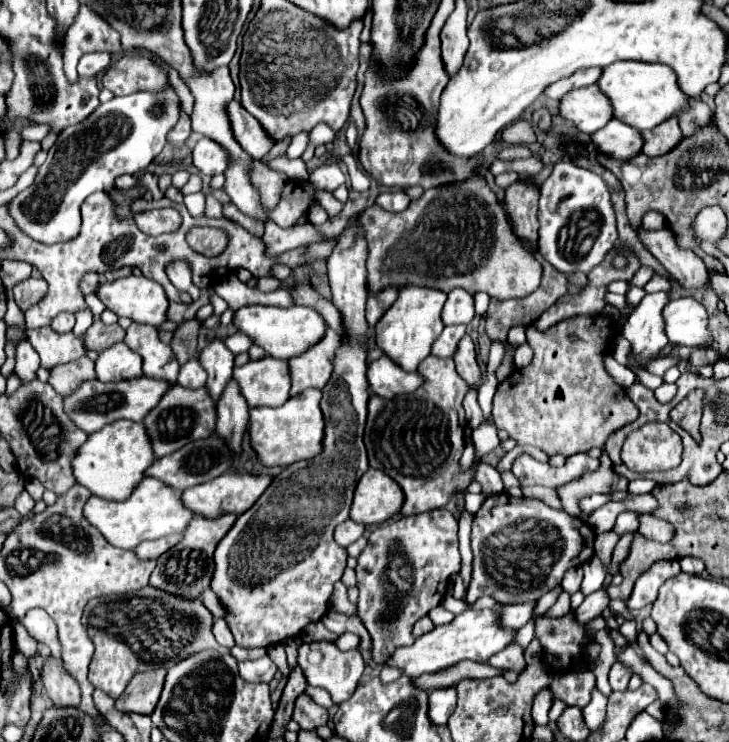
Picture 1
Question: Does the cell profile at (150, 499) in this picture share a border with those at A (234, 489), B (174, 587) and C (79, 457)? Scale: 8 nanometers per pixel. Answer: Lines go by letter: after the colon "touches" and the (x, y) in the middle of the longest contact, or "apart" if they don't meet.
A: touches (186, 506)
B: touches (186, 524)
C: touches (119, 500)

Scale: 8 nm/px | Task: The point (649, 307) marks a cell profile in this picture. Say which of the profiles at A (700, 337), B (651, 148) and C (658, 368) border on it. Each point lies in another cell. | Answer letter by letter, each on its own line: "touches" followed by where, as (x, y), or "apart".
A: touches (664, 322)
B: apart
C: touches (652, 360)

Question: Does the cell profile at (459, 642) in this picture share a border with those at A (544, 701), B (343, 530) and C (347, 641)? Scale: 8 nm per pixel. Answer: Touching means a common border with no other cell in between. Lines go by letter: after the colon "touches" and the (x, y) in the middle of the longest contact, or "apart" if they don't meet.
A: apart
B: apart
C: apart

